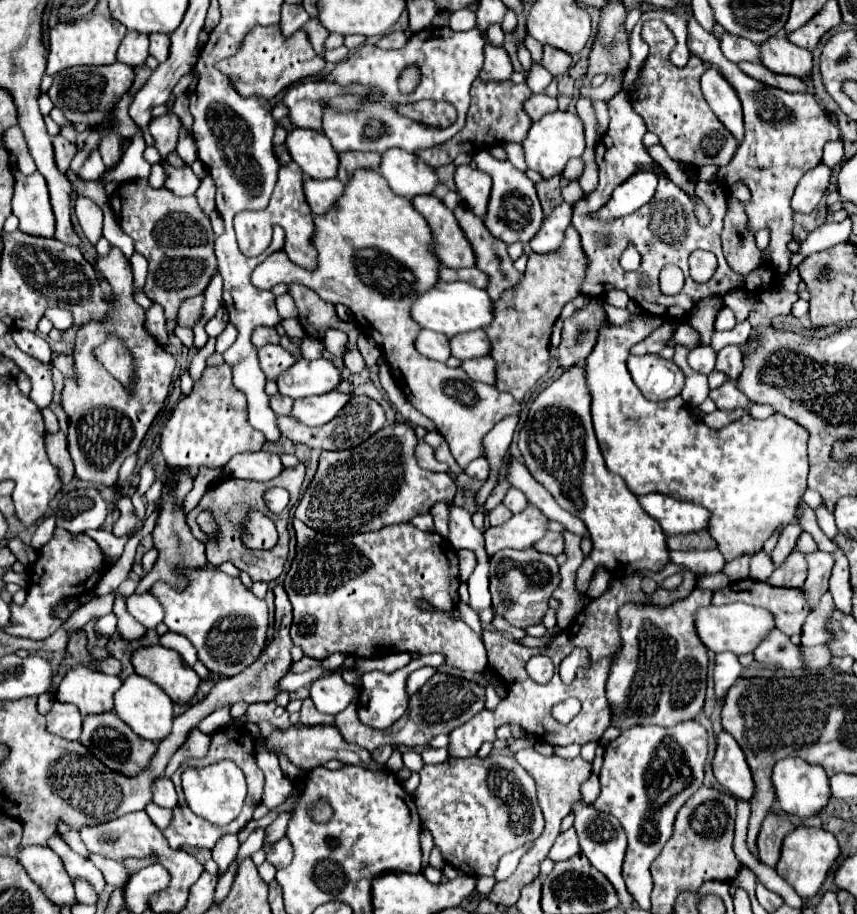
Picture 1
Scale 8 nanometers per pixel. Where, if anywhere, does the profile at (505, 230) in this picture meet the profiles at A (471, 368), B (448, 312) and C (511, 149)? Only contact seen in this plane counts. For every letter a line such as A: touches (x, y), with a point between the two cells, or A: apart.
A: apart
B: apart
C: touches (515, 166)

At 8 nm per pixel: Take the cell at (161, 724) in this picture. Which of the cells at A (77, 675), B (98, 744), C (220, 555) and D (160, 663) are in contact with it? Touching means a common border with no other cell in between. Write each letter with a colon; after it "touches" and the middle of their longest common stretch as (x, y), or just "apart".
A: touches (114, 695)
B: touches (132, 729)
C: apart
D: touches (157, 685)

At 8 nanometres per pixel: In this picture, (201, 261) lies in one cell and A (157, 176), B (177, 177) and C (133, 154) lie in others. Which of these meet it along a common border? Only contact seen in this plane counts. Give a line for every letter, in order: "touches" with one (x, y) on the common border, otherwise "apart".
A: touches (151, 186)
B: touches (175, 193)
C: touches (134, 179)

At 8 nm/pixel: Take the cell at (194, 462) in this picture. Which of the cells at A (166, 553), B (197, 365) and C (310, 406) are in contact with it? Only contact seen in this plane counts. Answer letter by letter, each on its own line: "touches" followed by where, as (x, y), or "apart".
A: touches (183, 473)
B: touches (201, 375)
C: apart

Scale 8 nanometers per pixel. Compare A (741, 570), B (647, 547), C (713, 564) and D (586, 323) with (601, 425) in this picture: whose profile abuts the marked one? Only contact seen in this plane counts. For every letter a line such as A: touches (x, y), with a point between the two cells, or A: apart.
A: touches (739, 555)
B: touches (597, 438)
C: touches (722, 554)
D: touches (594, 343)

